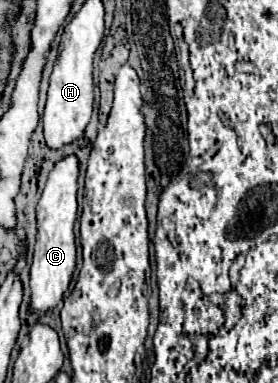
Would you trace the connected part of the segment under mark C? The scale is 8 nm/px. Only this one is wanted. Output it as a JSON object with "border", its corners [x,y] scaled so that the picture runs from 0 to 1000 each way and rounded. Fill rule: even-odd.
{"border":[[[237,407],[216,418],[151,501],[151,517],[129,538],[129,642],[108,695],[108,815],[173,815],[201,804],[230,762],[245,757],[266,705],[273,705],[273,632],[266,632],[266,580],[273,580],[273,470],[281,470],[281,413]]]}

